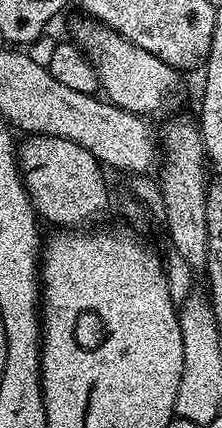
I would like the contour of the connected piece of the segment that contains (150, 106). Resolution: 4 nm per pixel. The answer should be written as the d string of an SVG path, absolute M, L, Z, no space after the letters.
M90 18L82 19L72 26L70 39L78 44L86 56L91 57L99 76L102 95L106 99L119 108L138 112L144 118L152 118L158 112L167 112L178 106L183 84L179 81L180 73L173 66L149 54L149 50L141 50L141 46L130 44L124 36L104 24Z

